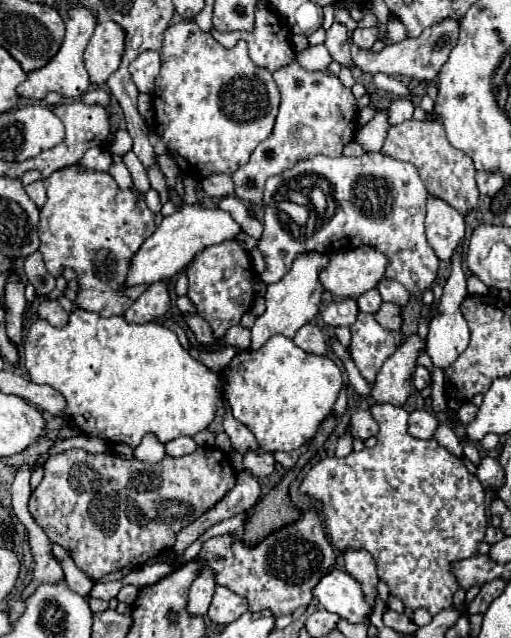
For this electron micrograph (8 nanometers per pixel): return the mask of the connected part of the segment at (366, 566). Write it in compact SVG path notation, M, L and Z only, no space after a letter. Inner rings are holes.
M350 549L344 555L346 559L346 571L362 585L362 591L366 595L366 601L370 603L370 611L374 611L376 607L376 583L380 581L376 575L376 565L374 559L368 551L358 551L358 549Z

